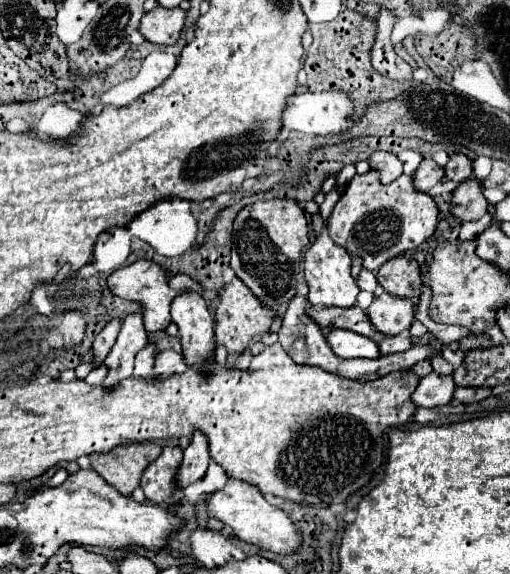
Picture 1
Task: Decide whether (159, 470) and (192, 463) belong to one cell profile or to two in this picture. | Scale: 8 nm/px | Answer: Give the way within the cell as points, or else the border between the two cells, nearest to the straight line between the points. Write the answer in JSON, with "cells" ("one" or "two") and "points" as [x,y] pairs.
{"cells":"two","points":[[180,488],[180,486],[177,484],[177,472],[179,471],[179,468],[181,467],[184,458],[183,450]]}

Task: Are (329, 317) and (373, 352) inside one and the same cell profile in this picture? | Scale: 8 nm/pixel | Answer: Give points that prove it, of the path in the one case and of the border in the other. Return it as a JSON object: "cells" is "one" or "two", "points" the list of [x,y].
{"cells":"two","points":[[326,335],[334,329],[350,330],[351,332],[367,336],[367,338],[371,338],[371,340],[378,343]]}

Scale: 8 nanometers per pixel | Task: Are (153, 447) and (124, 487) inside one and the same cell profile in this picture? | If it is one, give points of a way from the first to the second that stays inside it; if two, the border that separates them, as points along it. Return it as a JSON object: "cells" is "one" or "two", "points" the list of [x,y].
{"cells":"one","points":[[139,456],[139,468]]}

